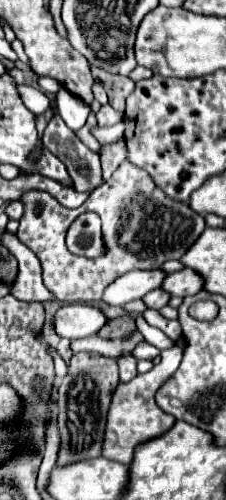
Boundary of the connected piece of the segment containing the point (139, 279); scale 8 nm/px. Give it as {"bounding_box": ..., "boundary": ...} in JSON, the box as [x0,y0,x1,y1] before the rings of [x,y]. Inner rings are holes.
{"bounding_box":[103,270,163,306],"boundary":[[[141,270],[141,272],[127,272],[113,280],[105,290],[103,290],[103,302],[109,306],[123,306],[125,302],[139,300],[147,292],[159,288],[163,280],[161,270]]]}

